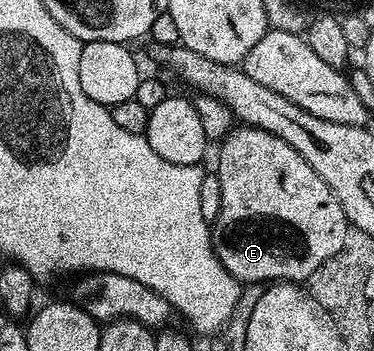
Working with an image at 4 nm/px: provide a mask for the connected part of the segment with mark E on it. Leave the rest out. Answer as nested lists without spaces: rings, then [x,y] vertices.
[[[235,127],[220,145],[221,211],[211,231],[217,259],[248,285],[306,283],[345,244],[349,222],[337,195],[285,139],[269,131]]]

